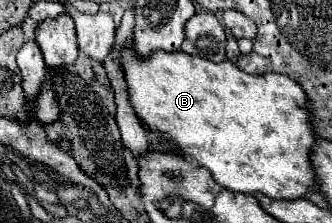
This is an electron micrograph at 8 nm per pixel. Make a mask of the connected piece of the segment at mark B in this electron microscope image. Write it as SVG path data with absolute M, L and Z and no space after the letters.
M133 41L121 47L121 65L127 97L139 121L149 131L173 141L183 157L195 159L199 165L207 167L221 187L247 195L263 193L271 199L299 199L309 189L315 189L309 163L315 133L309 125L305 91L291 77L279 73L249 75L231 61L213 63L183 51L153 51L149 59L141 59L137 51L133 51Z

